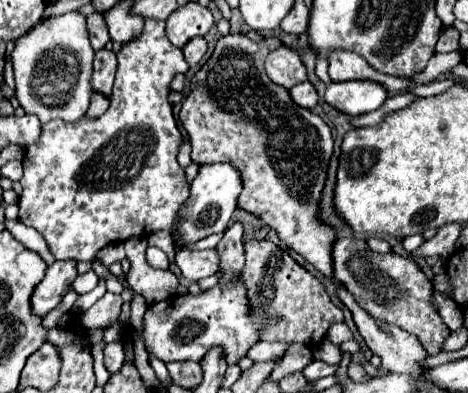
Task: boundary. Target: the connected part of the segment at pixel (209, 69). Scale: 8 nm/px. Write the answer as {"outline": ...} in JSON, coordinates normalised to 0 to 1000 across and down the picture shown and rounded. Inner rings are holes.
{"outline":[[[487,87],[466,97],[462,122],[444,158],[415,188],[410,229],[385,275],[385,310],[393,336],[410,361],[410,407],[427,417],[444,412],[491,412],[517,443],[517,494],[509,499],[509,524],[547,545],[564,570],[594,590],[594,606],[624,636],[632,636],[650,662],[658,662],[675,687],[709,702],[709,651],[705,631],[714,616],[709,580],[692,575],[675,555],[679,504],[697,458],[701,407],[709,397],[709,341],[701,316],[658,275],[628,265],[620,234],[585,214],[564,178],[564,148],[573,132],[603,117],[594,97],[568,97],[547,112],[521,87]]]}

